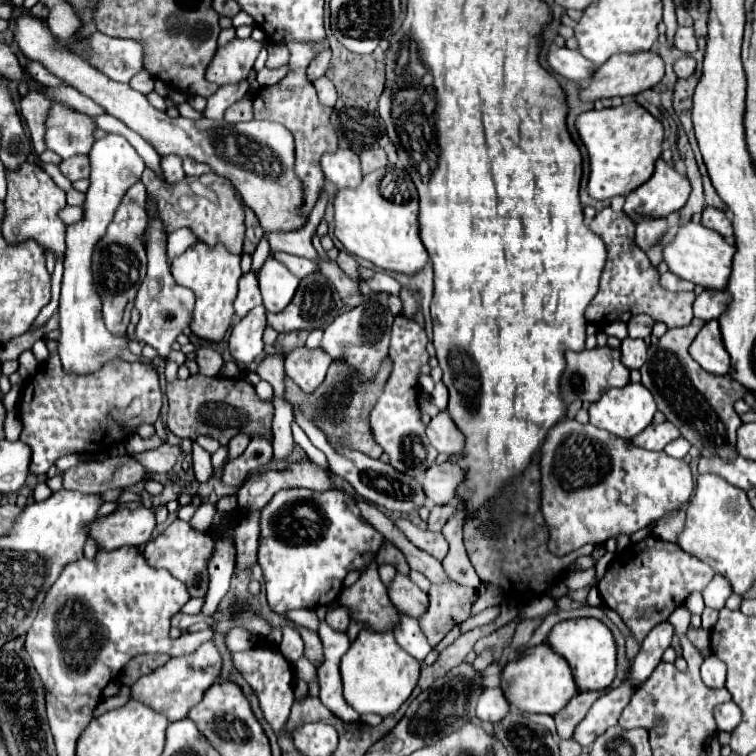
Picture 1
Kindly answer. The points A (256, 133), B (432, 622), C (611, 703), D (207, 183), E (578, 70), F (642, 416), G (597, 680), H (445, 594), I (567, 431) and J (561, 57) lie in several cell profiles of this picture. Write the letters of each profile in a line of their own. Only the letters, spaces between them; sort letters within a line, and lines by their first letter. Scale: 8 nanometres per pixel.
A
B H
C
D
E J
F
G
I

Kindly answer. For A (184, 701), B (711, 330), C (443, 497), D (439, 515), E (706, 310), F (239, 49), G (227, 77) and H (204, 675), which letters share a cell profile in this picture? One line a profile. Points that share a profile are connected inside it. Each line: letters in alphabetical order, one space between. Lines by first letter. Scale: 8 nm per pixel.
A H
B
C
D
E
F G

